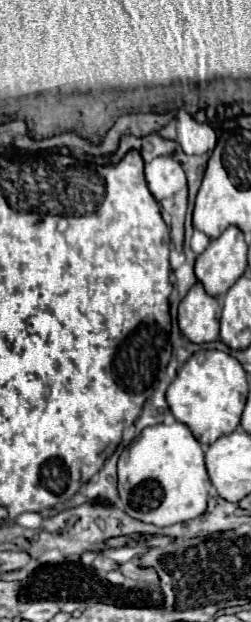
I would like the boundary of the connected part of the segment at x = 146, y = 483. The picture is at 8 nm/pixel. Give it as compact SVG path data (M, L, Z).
M180 421L146 427L118 459L118 491L122 509L144 523L168 527L200 517L210 497L210 479L202 445L192 435L190 427Z

